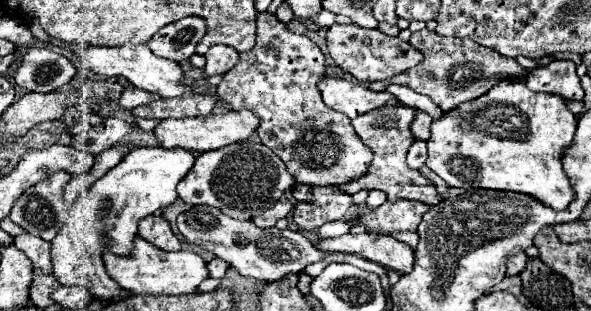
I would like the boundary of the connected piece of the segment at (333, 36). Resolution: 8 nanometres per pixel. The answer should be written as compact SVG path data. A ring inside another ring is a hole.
M332 24L326 33L326 43L334 64L340 66L344 72L350 72L360 82L388 80L422 62L420 50L416 50L408 42L402 42L398 36L392 38L382 34L380 30L364 30L364 28L356 28L354 24L348 26Z

